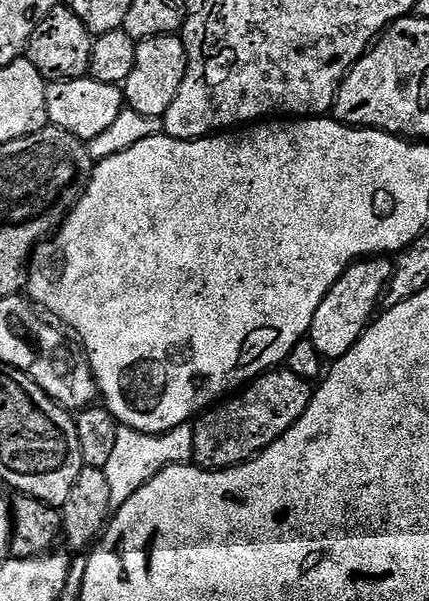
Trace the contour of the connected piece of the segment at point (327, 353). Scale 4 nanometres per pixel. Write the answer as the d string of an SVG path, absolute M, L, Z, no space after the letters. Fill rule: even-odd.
M376 255L356 261L343 272L337 283L333 283L329 295L321 303L321 307L317 307L317 315L313 315L309 334L323 359L334 363L358 343L380 308L379 300L388 292L392 272L392 262L386 256Z

